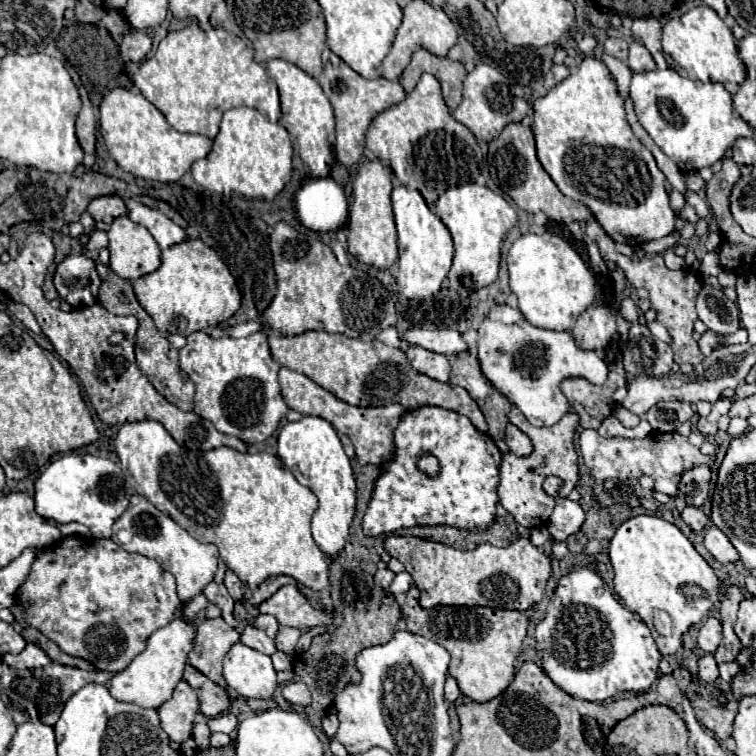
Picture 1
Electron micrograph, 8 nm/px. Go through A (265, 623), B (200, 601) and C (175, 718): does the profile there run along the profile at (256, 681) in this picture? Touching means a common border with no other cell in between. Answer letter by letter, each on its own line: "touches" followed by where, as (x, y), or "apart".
A: apart
B: apart
C: apart

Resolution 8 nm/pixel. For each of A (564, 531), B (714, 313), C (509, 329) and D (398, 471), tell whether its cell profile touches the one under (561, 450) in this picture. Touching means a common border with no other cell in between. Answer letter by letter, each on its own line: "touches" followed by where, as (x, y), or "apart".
A: touches (551, 514)
B: apart
C: touches (534, 424)
D: touches (498, 478)

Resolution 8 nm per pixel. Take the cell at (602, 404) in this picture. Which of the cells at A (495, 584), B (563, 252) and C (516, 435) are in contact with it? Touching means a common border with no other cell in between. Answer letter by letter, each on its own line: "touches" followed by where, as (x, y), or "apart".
A: apart
B: apart
C: apart

